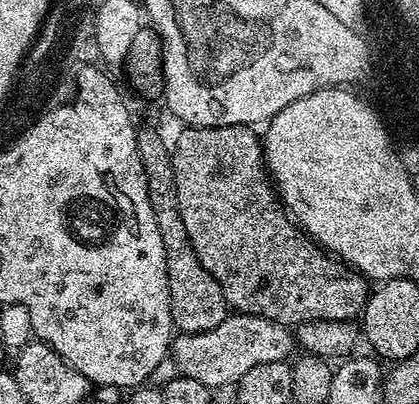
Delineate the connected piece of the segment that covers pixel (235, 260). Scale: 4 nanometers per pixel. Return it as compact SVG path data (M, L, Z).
M214 125L211 129L201 127L183 128L183 133L172 141L172 156L176 171L176 203L180 211L180 219L184 219L184 231L188 231L188 239L192 239L192 247L196 251L196 259L204 263L204 267L220 283L224 291L224 299L231 310L239 313L252 313L255 317L263 317L275 321L278 325L297 327L306 325L309 321L354 321L362 313L368 296L367 278L357 269L351 269L344 261L326 252L316 241L310 240L286 212L278 190L266 171L266 158L262 155L262 142L259 134L253 128L245 125Z

